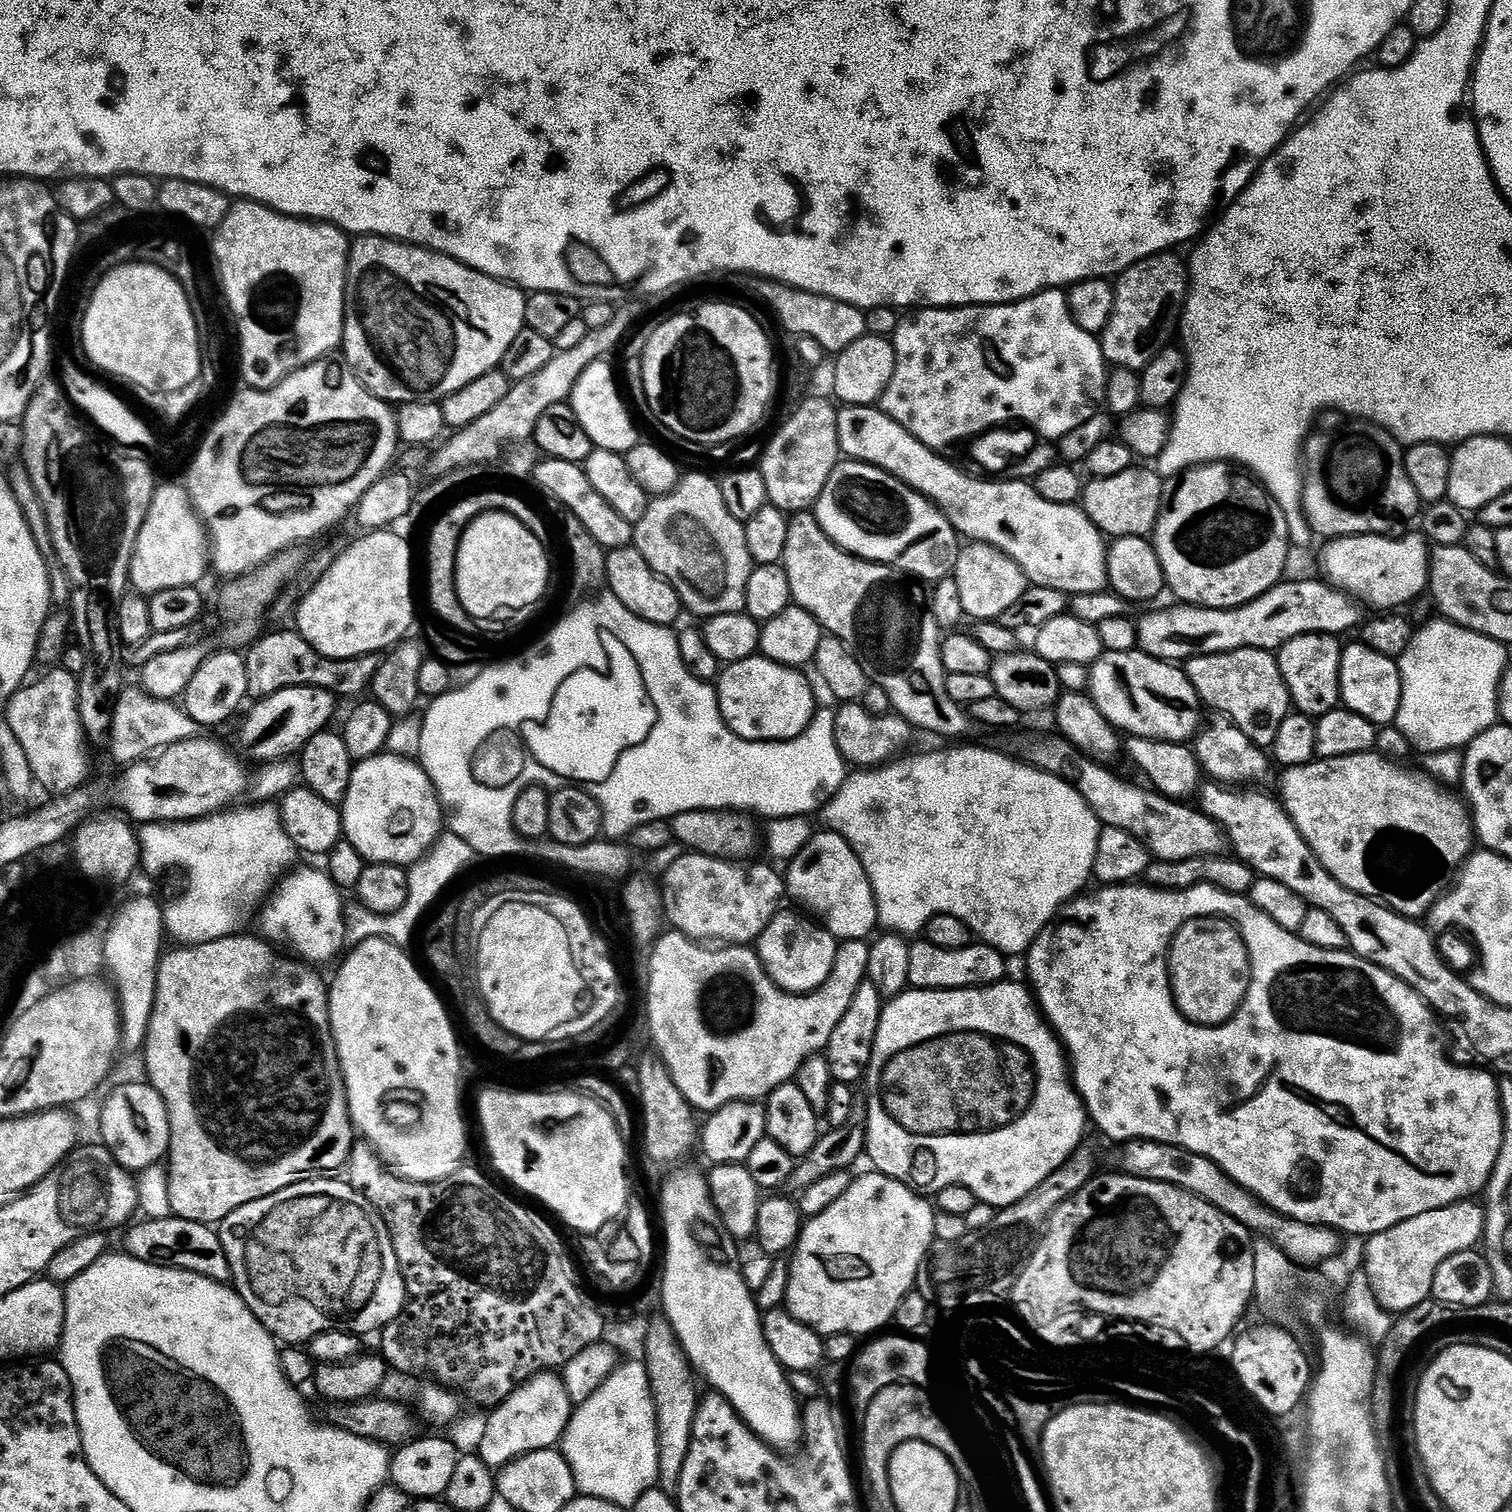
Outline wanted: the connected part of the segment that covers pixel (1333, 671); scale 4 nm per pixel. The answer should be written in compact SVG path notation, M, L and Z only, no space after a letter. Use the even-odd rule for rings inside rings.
M1306 634L1290 638L1290 642L1278 649L1280 669L1292 695L1295 711L1299 715L1319 718L1341 707L1340 671L1344 648L1340 643L1335 636Z

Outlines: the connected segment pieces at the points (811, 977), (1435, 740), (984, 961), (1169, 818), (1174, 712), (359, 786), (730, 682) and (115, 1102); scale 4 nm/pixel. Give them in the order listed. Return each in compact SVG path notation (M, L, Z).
M781 911L768 923L766 930L754 944L769 978L782 991L793 994L815 992L828 981L834 970L838 947L836 937L831 936L827 928L813 922L807 915L804 916Z
M1432 618L1428 620L1428 622L1413 635L1412 640L1406 646L1406 650L1398 658L1400 677L1402 678L1402 702L1400 703L1400 709L1394 721L1395 727L1400 727L1401 730L1404 731L1405 738L1408 739L1410 743L1417 744L1422 751L1428 752L1427 754L1443 754L1467 748L1470 741L1478 738L1478 734L1497 727L1498 717L1500 715L1500 683L1504 677L1504 669L1509 667L1510 664L1508 652L1509 649L1505 647L1505 645L1499 644L1497 640L1491 640L1482 634L1466 630L1462 626L1452 623L1451 620L1445 620L1443 618Z
M927 938L917 939L910 947L910 978L912 988L979 988L990 984L1001 983L1008 972L1005 953L983 942L973 942L967 948L943 948L931 944Z
M1080 758L1080 761L1076 764L1076 777L1074 777L1074 783L1077 788L1080 789L1080 792L1084 796L1085 800L1091 804L1092 808L1095 809L1096 815L1100 817L1101 821L1107 827L1110 828L1120 828L1124 832L1129 832L1131 836L1136 836L1138 839L1143 841L1144 844L1148 845L1149 851L1158 859L1158 860L1185 860L1186 858L1202 858L1203 856L1223 856L1229 851L1230 841L1228 838L1228 833L1224 831L1224 828L1218 823L1214 818L1210 818L1202 811L1199 807L1191 808L1191 803L1181 802L1179 800L1174 800L1170 796L1165 796L1163 792L1153 790L1151 787L1146 786L1146 788L1139 788L1136 784L1127 784L1120 776L1115 776L1108 768L1103 768L1103 763L1097 762L1092 758Z
M1108 650L1091 665L1090 672L1092 701L1118 730L1128 731L1129 737L1144 736L1148 740L1169 740L1172 744L1182 744L1191 741L1205 723L1205 709L1200 695L1183 667L1175 663L1147 656L1143 650Z
M385 750L380 755L372 756L353 767L350 786L346 790L342 805L342 832L343 835L344 832L348 835L350 843L364 848L371 840L384 840L387 836L397 836L400 841L392 848L393 854L397 857L393 857L405 865L412 863L415 865L423 861L436 841L441 839L440 827L443 829L445 824L446 812L440 803L440 796L436 793L431 778L425 774L424 767L415 759L407 760L404 756L395 756L392 750Z
M757 654L721 671L714 687L722 718L738 738L792 740L808 730L818 711L812 684L799 668L787 668L766 655Z
M148 1082L140 1084L116 1084L113 1092L100 1108L100 1136L104 1147L109 1148L112 1157L133 1174L163 1161L168 1154L170 1122L166 1102L158 1090Z

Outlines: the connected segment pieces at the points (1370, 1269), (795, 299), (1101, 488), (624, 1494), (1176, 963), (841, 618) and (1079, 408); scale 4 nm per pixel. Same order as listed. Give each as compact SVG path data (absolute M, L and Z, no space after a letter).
M1475 1199L1459 1200L1457 1204L1451 1204L1438 1210L1430 1210L1426 1214L1418 1214L1418 1218L1410 1218L1398 1226L1390 1226L1390 1230L1382 1230L1378 1234L1367 1237L1364 1248L1364 1262L1362 1268L1369 1276L1370 1286L1377 1296L1378 1302L1385 1311L1391 1314L1403 1314L1411 1308L1417 1308L1432 1295L1434 1276L1438 1274L1438 1268L1448 1258L1463 1252L1473 1251L1476 1243L1485 1239L1484 1226L1486 1223L1485 1209L1476 1205Z
M764 282L759 285L760 296L776 311L780 324L793 332L793 337L814 338L825 353L839 354L845 352L858 338L869 335L868 320L863 311L846 302L838 302L834 298L819 296L813 292L803 292L797 288L789 288L786 284Z
M1133 466L1126 469L1122 474L1114 474L1110 478L1101 480L1092 478L1085 483L1082 497L1084 513L1100 527L1100 531L1108 538L1119 538L1121 536L1143 536L1151 537L1156 531L1156 523L1160 520L1160 513L1166 504L1166 492L1164 496L1165 477L1159 471L1148 468Z
M616 1370L601 1388L590 1394L590 1398L579 1401L572 1415L568 1417L568 1424L562 1437L562 1455L572 1471L572 1478L580 1496L605 1500L607 1504L615 1504L617 1509L624 1510L631 1509L638 1502L638 1498L642 1498L642 1494L649 1491L646 1482L650 1477L651 1458L649 1449L642 1443L641 1429L640 1432L636 1429L636 1426L638 1427L636 1403L640 1400L642 1386L644 1388L640 1372L638 1374Z
M1186 926L1171 941L1169 949L1169 963L1172 966L1176 980L1176 990L1180 1004L1188 1016L1202 1022L1220 1022L1230 1016L1246 994L1252 994L1250 982L1254 971L1252 956L1248 953L1245 937L1241 936L1235 927L1228 926L1225 932L1216 928L1196 928L1200 926Z
M811 511L797 512L789 519L782 567L790 582L795 607L806 609L827 635L837 636L851 647L854 658L868 675L869 681L892 695L895 715L908 721L913 729L933 732L936 738L942 738L945 732L957 732L963 737L965 734L960 728L969 731L969 713L956 703L948 689L940 636L942 624L937 619L929 593L928 596L924 593L923 583L917 582L907 572L893 568L891 564L875 564L873 560L851 556L822 531Z
M1049 288L1036 296L1018 300L1015 304L985 304L966 308L918 308L909 311L900 320L896 333L891 333L890 339L896 351L894 378L890 378L890 386L880 395L878 407L894 422L898 422L907 432L914 434L918 442L928 448L945 450L959 440L971 441L992 429L1001 426L1012 426L1019 422L1033 430L1036 435L1048 442L1059 442L1070 430L1078 430L1082 422L1090 422L1090 418L1101 415L1102 405L1106 400L1110 365L1104 358L1104 351L1099 339L1093 333L1082 330L1078 322L1070 314L1067 295L1059 288Z

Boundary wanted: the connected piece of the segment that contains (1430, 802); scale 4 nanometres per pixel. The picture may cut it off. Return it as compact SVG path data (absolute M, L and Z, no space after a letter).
M1373 750L1329 760L1317 758L1310 764L1284 768L1278 796L1324 869L1339 884L1380 901L1402 916L1424 918L1448 895L1474 851L1472 814L1459 795L1440 788L1438 781L1411 772L1378 753Z

